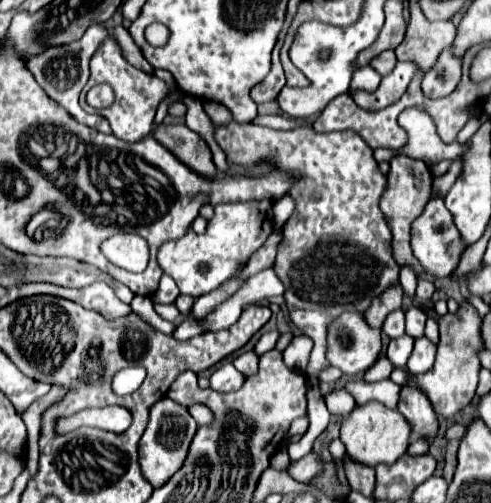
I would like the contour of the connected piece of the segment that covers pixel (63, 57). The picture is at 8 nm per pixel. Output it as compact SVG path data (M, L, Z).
M95 24L77 42L55 46L55 48L47 48L39 56L33 56L31 62L29 62L29 70L33 70L35 80L47 92L47 96L53 98L59 106L63 106L77 122L83 122L83 124L87 124L87 126L103 132L103 134L109 134L111 132L109 122L103 116L87 114L83 108L79 108L79 102L77 102L79 94L81 94L81 90L83 90L83 86L87 84L87 78L89 78L89 60L91 60L93 52L97 50L99 42L103 40L103 36L105 36L105 28Z

